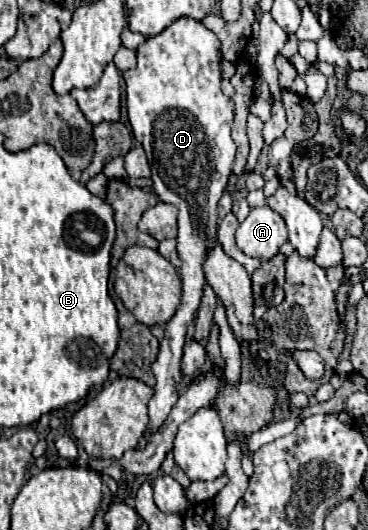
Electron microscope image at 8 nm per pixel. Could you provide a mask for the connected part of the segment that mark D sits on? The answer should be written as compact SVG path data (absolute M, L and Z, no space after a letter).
M183 16L167 26L161 34L151 36L137 48L137 66L133 70L123 72L127 84L127 112L129 122L135 136L143 136L143 148L147 152L147 160L151 166L151 178L155 194L163 202L171 202L179 208L179 234L177 234L177 250L179 258L183 260L181 274L183 274L183 298L181 306L177 308L175 316L167 322L165 338L161 342L159 356L153 364L155 374L155 394L149 400L149 424L145 428L145 438L149 438L157 428L165 422L171 408L175 406L179 394L177 386L183 380L181 374L181 356L185 344L185 330L187 324L193 322L195 312L201 302L203 294L203 256L213 246L217 236L217 202L229 182L229 174L235 160L235 144L231 140L231 126L233 126L233 100L221 92L221 52L217 36L207 30L199 20Z

